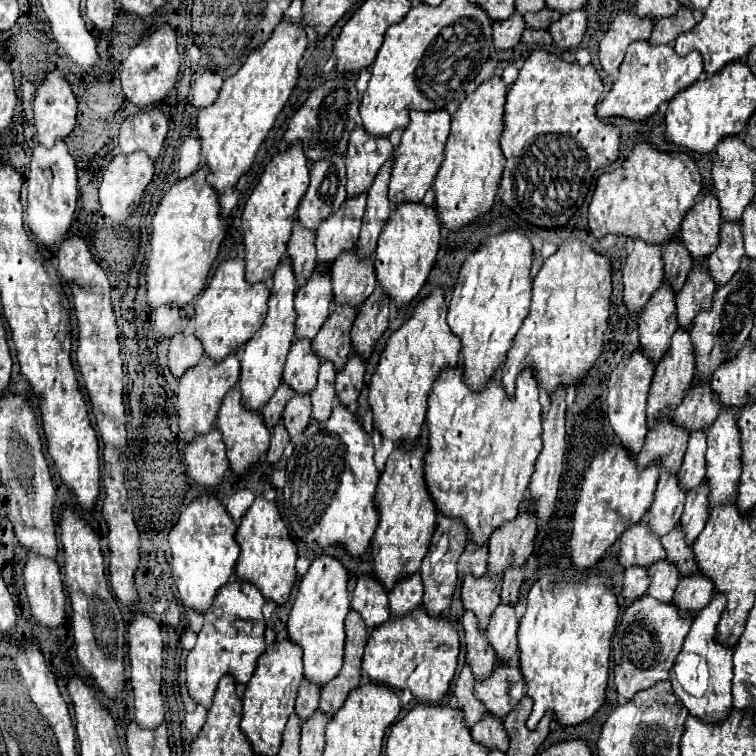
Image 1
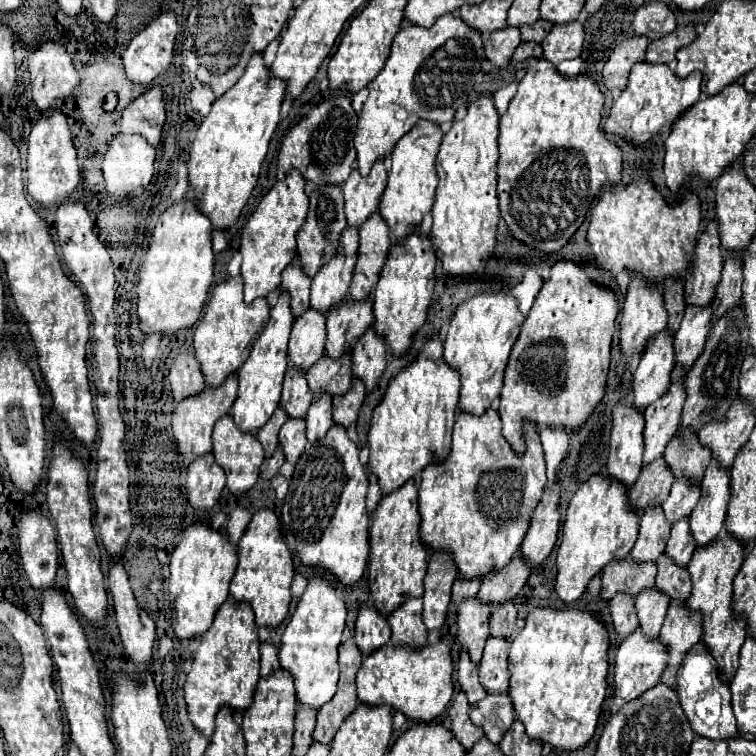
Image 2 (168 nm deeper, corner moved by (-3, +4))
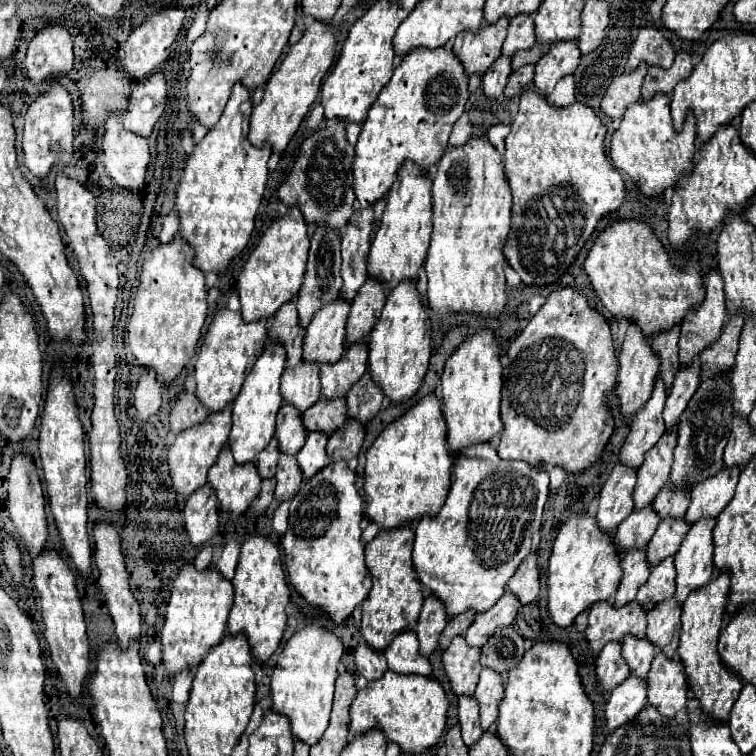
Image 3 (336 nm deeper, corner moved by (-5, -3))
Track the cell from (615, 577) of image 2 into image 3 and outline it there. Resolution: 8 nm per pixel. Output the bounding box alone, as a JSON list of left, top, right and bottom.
[586,603,646,659]

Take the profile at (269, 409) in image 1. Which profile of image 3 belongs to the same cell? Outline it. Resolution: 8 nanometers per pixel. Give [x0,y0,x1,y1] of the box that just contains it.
[256,439,278,479]

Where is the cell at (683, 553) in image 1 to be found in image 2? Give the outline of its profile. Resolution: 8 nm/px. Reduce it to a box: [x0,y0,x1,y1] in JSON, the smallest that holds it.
[656,554,692,598]

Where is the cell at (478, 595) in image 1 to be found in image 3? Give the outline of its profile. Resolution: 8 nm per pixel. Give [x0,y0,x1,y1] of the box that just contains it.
[442,637,480,695]

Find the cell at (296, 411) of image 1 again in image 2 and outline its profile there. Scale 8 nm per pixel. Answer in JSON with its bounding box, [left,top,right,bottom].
[278,418,306,462]

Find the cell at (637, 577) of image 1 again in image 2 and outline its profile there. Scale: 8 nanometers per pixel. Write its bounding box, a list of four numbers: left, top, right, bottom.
[610,592,638,642]

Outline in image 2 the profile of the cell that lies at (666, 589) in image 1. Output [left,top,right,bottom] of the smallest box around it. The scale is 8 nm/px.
[636,586,670,636]

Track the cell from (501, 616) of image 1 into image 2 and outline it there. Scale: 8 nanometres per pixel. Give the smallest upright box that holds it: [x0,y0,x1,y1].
[480,636,510,694]

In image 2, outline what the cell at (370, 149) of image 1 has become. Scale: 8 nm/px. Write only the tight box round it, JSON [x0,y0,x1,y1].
[342,158,386,226]

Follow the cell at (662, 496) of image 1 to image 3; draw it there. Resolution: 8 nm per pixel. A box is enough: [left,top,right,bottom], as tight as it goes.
[614,549,650,607]

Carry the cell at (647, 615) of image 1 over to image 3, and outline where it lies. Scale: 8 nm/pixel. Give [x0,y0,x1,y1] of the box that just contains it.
[604,679,646,733]

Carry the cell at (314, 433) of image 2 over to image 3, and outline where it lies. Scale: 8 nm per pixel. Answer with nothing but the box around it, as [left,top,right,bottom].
[296,435,330,479]

